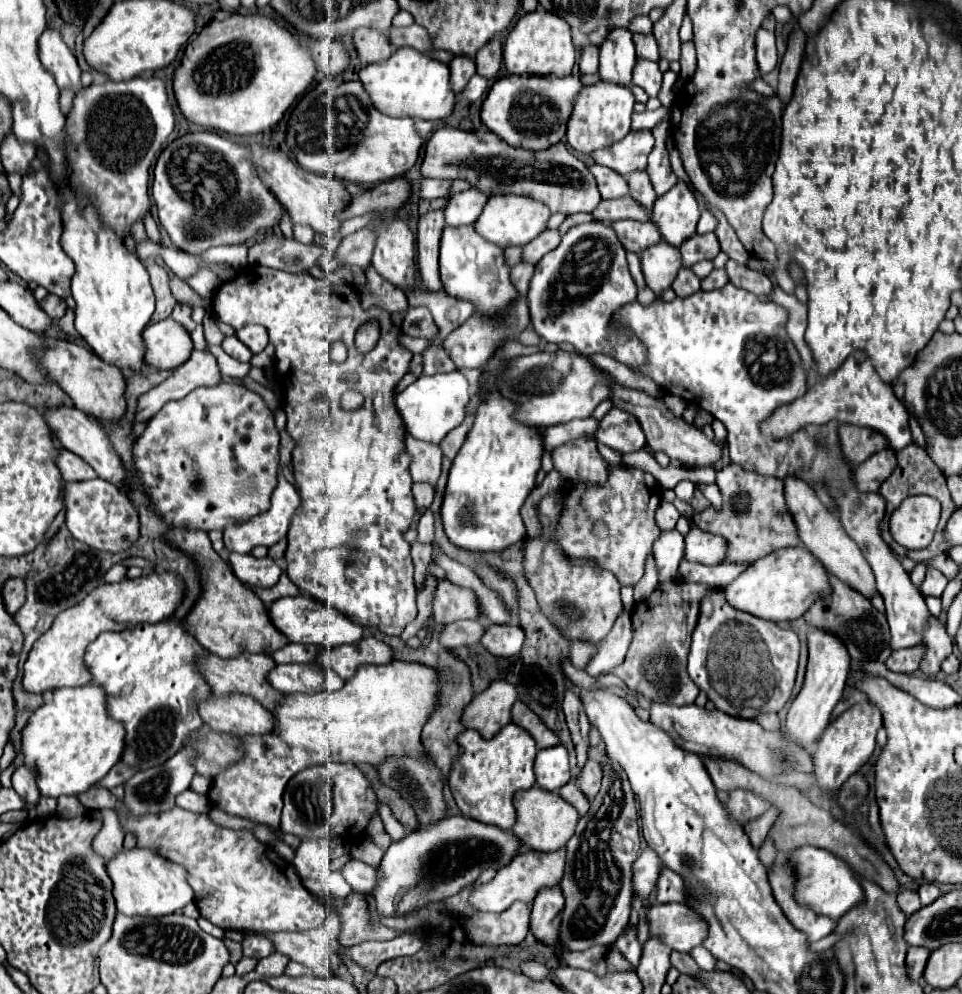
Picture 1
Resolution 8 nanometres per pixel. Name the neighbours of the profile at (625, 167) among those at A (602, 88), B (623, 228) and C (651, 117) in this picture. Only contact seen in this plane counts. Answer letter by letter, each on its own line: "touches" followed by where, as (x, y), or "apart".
A: touches (612, 144)
B: apart
C: touches (642, 129)

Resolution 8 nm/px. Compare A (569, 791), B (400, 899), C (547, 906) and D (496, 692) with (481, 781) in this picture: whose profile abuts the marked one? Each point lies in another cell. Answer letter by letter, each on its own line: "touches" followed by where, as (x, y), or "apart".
A: apart
B: touches (485, 823)
C: apart
D: touches (486, 737)

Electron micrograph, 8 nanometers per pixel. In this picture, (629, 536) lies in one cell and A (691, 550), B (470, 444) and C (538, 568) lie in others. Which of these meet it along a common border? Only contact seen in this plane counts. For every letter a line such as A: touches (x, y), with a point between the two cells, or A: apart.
A: apart
B: touches (520, 513)
C: touches (558, 545)

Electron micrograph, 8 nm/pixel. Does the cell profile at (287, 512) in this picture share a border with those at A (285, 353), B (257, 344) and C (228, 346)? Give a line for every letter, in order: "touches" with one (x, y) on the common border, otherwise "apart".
A: touches (296, 511)
B: apart
C: apart

